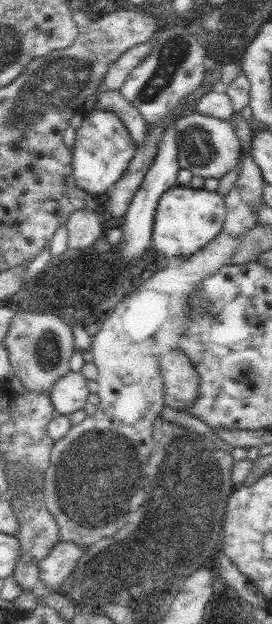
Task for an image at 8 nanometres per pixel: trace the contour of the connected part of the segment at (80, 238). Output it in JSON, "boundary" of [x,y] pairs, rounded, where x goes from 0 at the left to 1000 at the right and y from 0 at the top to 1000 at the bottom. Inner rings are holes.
{"boundary":[[[276,337],[246,351],[250,397],[327,397],[379,378],[379,359],[349,337]]]}

